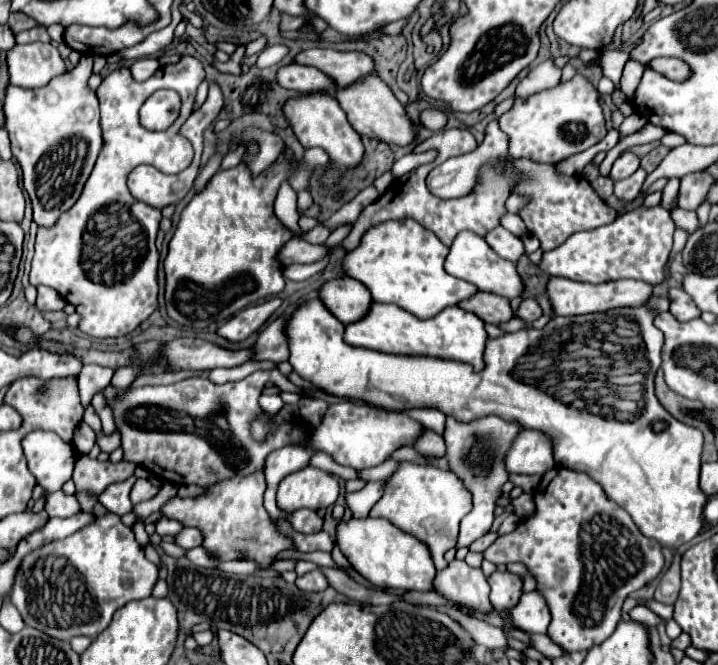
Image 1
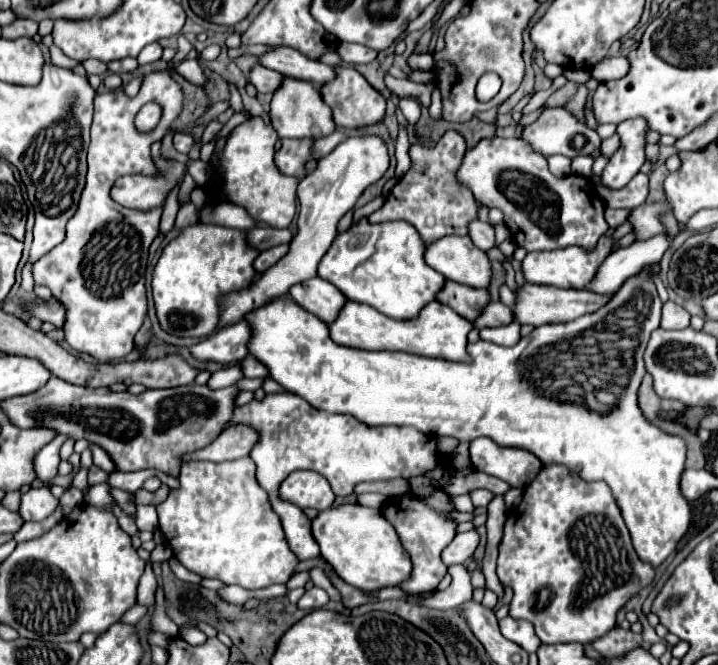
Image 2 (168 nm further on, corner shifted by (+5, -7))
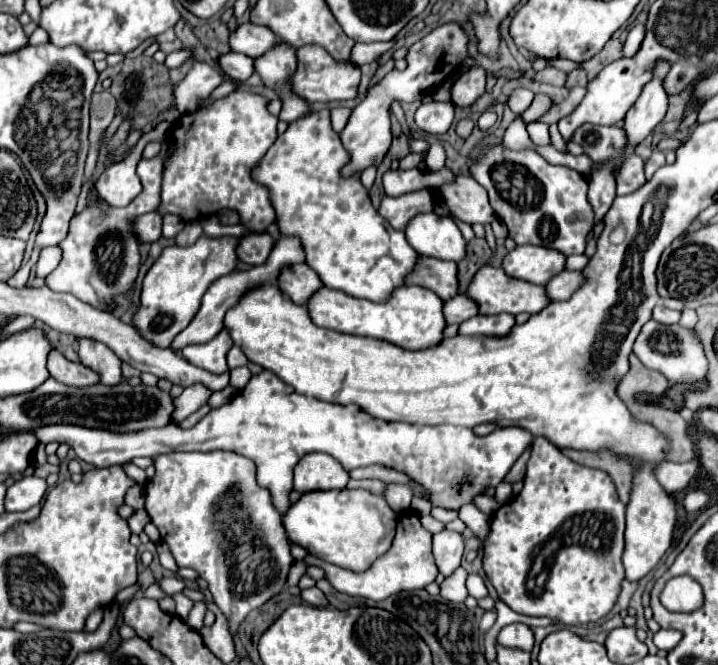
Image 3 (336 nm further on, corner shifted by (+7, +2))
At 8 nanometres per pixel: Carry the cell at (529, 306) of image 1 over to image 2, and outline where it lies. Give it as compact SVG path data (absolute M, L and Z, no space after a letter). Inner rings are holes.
M489 303L473 321L473 327L483 329L483 327L501 327L509 323L511 323L511 309L503 303Z

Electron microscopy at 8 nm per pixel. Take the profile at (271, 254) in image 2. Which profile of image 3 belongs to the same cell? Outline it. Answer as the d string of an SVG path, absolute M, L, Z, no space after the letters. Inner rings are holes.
M255 232L255 234L247 234L239 240L239 246L237 246L237 256L239 260L243 260L245 264L251 264L251 266L259 266L259 264L265 264L271 248L273 248L275 240L271 238L271 234L267 232Z

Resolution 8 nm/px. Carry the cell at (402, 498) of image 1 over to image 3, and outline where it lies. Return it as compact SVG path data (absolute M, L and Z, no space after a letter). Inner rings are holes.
M407 510L397 520L397 534L395 534L391 550L385 556L381 556L369 570L355 574L351 570L343 570L343 568L337 568L333 564L319 562L319 560L315 560L313 554L307 554L307 558L303 562L309 566L319 566L325 572L325 578L329 580L329 584L343 594L349 594L355 598L385 600L385 596L393 596L393 594L403 592L403 590L425 588L427 584L431 584L437 578L439 572L437 572L437 564L433 564L431 538L433 538L433 534L421 526L419 514L415 514L413 510Z

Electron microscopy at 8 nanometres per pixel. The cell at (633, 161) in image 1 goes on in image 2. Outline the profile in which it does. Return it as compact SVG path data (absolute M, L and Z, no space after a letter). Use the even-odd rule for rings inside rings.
M645 117L623 121L617 127L621 147L613 153L607 167L601 173L601 185L609 189L625 187L645 163L645 135L649 131Z

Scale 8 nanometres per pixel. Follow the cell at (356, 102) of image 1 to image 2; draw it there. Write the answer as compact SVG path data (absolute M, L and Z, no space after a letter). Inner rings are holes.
M335 67L335 79L323 83L319 89L323 101L333 111L333 121L337 127L365 127L383 121L385 115L385 99L379 91L375 91L361 73L357 73L353 67Z

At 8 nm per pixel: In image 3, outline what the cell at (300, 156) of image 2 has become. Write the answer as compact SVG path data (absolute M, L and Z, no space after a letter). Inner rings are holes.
M317 110L303 120L289 124L289 128L275 140L275 144L263 156L253 176L269 188L281 232L295 234L301 238L307 256L305 262L319 274L323 286L343 290L345 294L355 298L385 302L389 300L395 288L401 288L405 284L405 276L413 272L417 252L409 246L401 230L395 230L383 216L379 216L379 212L373 208L367 196L367 190L361 186L359 176L341 178L339 170L347 162L349 154L345 152L339 134L335 134L331 128L329 110Z

